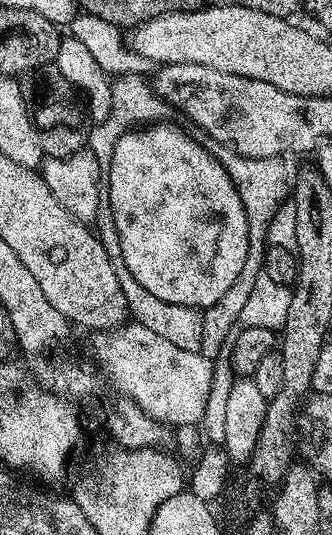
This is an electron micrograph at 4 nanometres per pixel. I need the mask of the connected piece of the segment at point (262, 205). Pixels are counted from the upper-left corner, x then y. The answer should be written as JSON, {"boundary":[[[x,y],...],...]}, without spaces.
{"boundary":[[[226,149],[220,150],[217,157],[228,171],[233,182],[239,181],[241,183],[241,179],[243,179],[243,195],[240,198],[243,201],[244,213],[247,215],[248,251],[246,262],[239,273],[239,277],[245,277],[244,269],[249,269],[249,265],[253,265],[253,261],[257,261],[258,271],[264,272],[265,251],[269,246],[266,239],[267,228],[271,225],[272,216],[275,215],[284,201],[288,200],[291,191],[291,173],[287,171],[286,160],[279,157],[251,160],[239,156],[233,150]]]}

